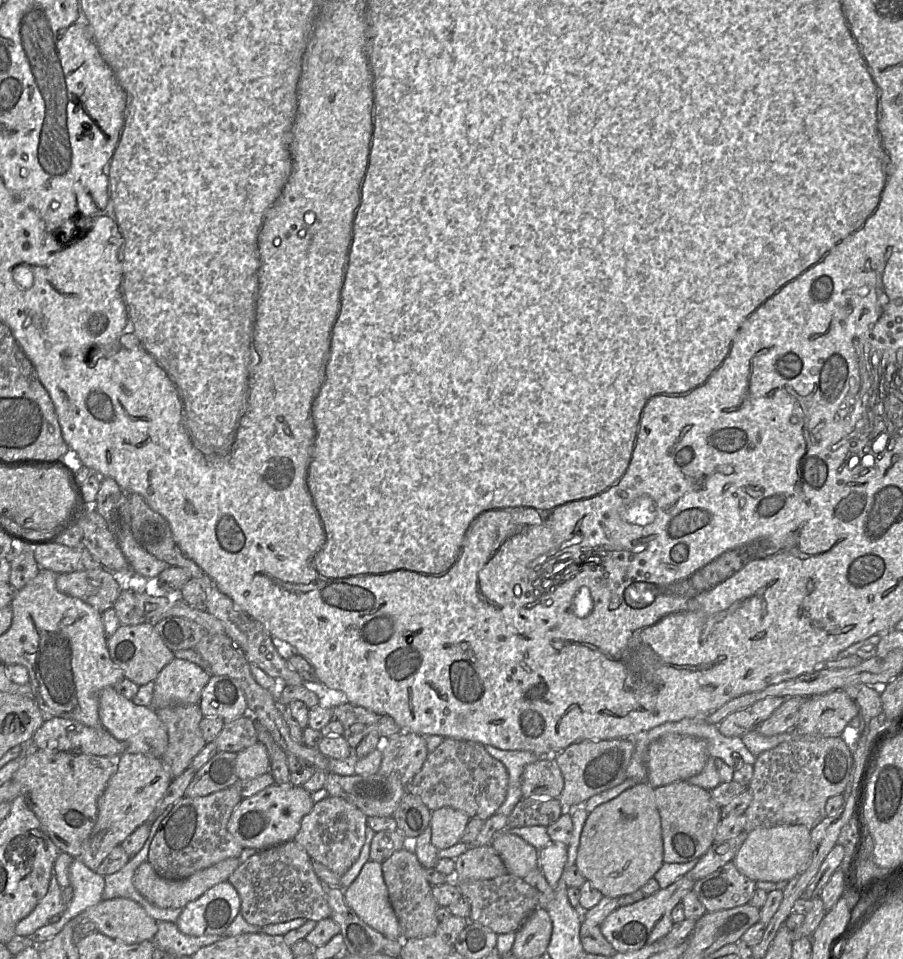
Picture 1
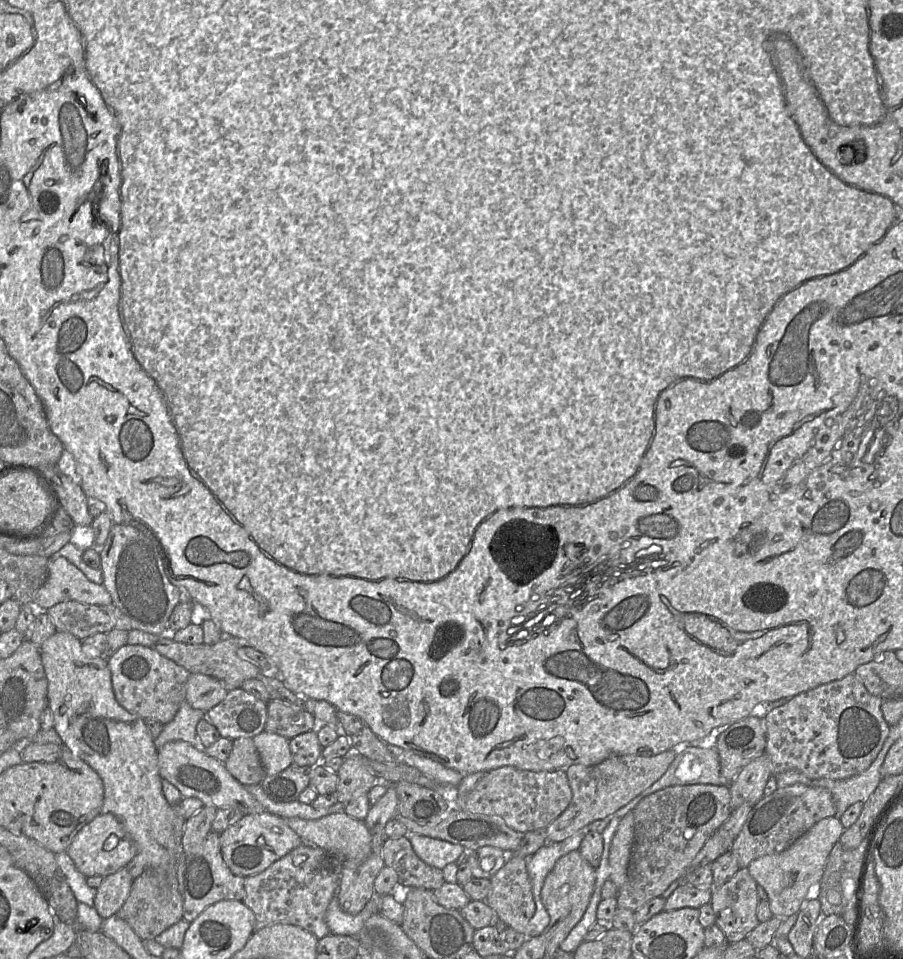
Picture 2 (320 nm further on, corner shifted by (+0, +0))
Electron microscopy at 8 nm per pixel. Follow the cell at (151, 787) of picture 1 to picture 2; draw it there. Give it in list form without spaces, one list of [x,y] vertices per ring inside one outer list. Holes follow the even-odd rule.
[[[100,813],[76,834],[66,852],[76,868],[86,877],[106,877],[126,867],[137,854],[137,849],[115,815]]]

